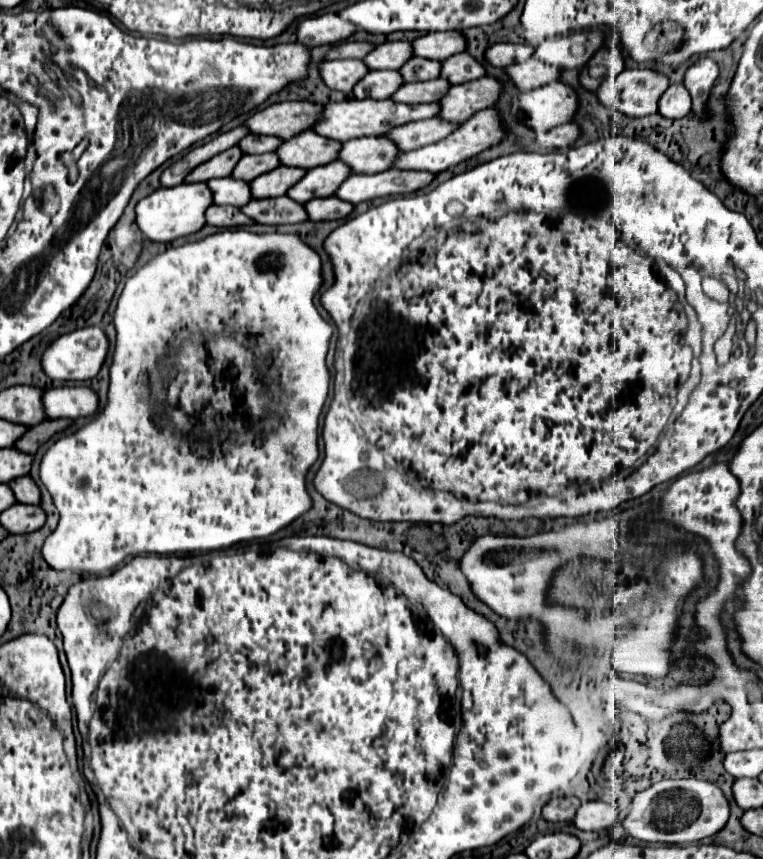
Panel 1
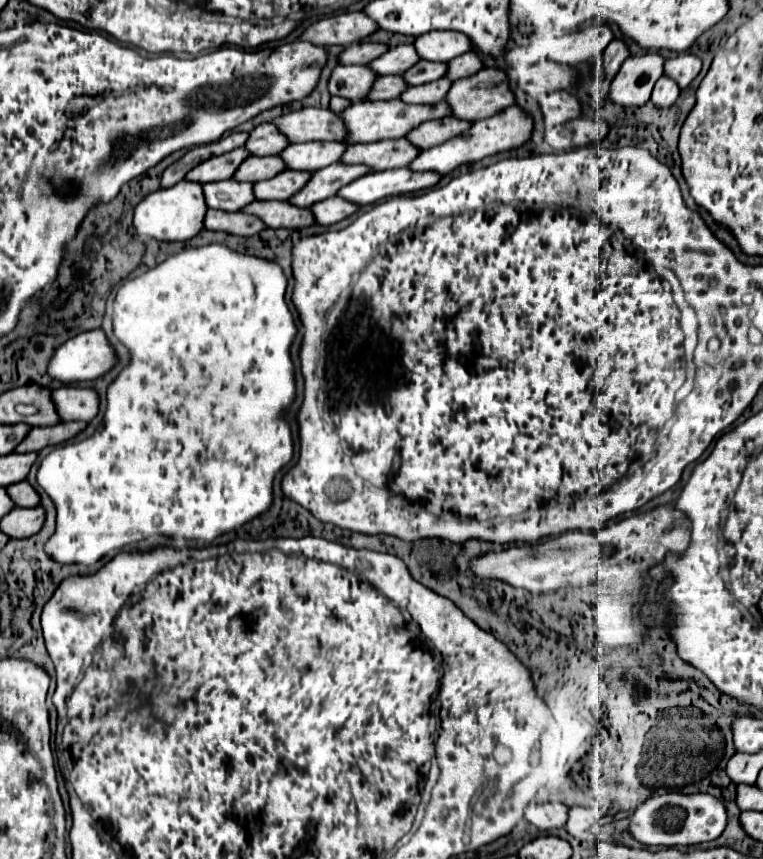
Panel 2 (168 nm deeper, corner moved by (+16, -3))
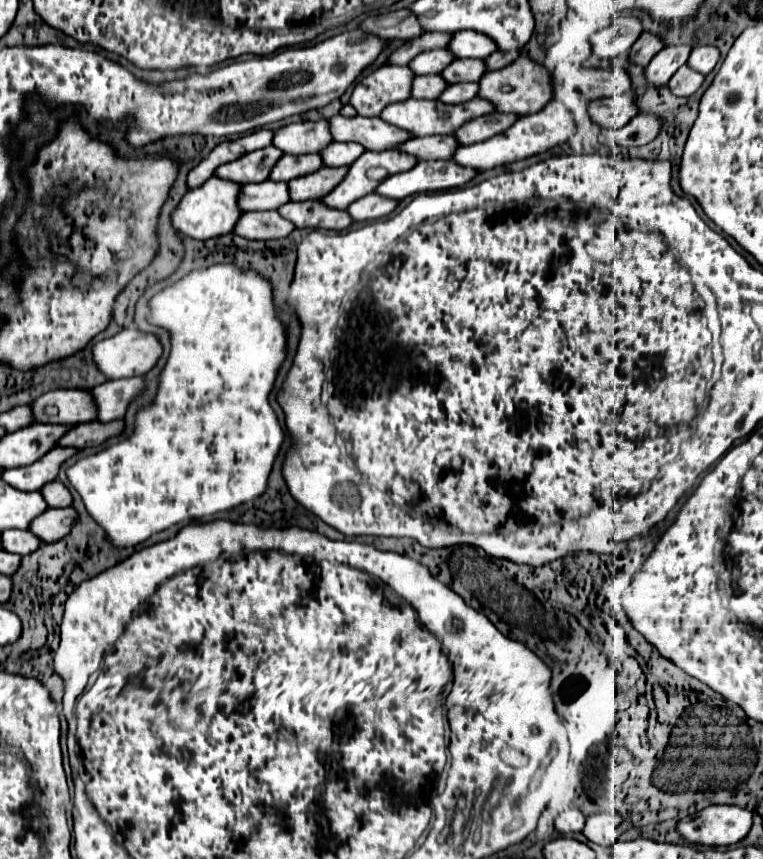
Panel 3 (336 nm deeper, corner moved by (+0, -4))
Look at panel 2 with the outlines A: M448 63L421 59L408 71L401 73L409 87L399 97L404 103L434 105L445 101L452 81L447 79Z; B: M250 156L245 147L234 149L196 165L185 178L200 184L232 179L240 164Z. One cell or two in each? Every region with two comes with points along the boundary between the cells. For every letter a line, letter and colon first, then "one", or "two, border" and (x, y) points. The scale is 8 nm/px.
A: two, border (444, 76), (424, 84), (409, 86)
B: one

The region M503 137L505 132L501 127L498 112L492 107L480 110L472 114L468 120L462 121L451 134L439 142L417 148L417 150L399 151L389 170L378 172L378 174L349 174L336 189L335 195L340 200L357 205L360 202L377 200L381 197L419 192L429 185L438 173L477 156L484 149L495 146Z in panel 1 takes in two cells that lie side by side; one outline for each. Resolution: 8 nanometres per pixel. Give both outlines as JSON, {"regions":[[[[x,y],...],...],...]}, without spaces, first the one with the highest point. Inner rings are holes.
{"regions":[[[[492,107],[487,108],[472,114],[468,120],[462,121],[451,134],[448,134],[446,138],[439,140],[439,142],[417,148],[417,150],[399,151],[391,168],[425,171],[437,175],[443,170],[449,170],[449,168],[457,164],[477,156],[484,149],[495,146],[503,137],[505,137],[505,132],[503,132],[503,127],[501,127],[501,118],[498,112]]],[[[391,168],[378,174],[354,174],[342,181],[336,189],[336,197],[352,205],[381,197],[392,197],[419,192],[435,178],[425,171],[398,170]]]]}

